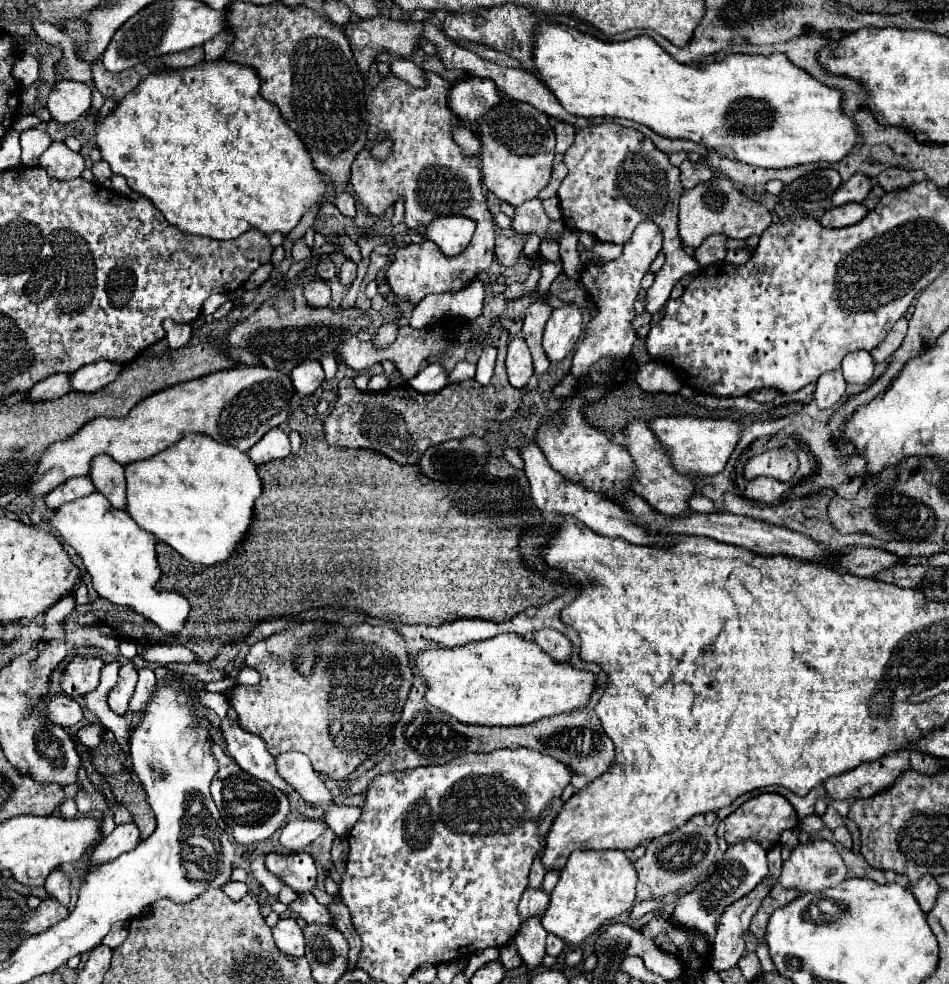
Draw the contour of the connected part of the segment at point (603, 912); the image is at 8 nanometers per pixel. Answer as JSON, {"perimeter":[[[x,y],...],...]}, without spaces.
{"perimeter":[[[621,850],[573,852],[561,870],[559,882],[551,892],[551,902],[541,922],[549,934],[559,936],[569,946],[579,946],[593,936],[605,922],[635,906],[637,872]]]}

